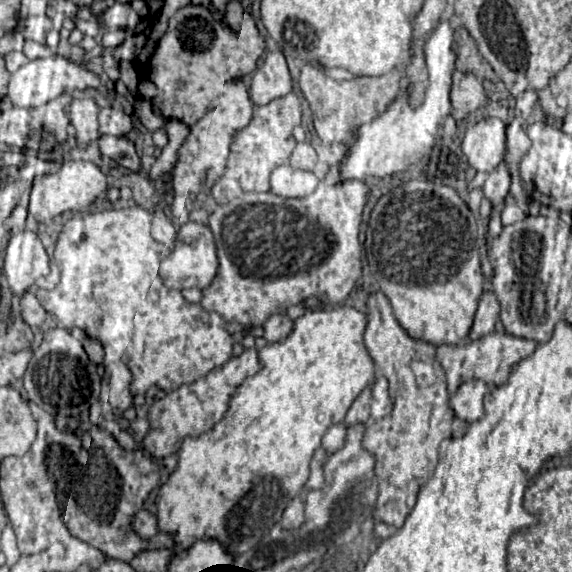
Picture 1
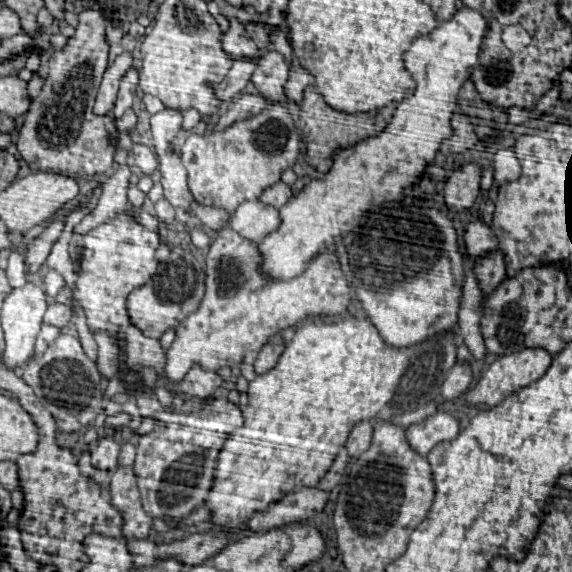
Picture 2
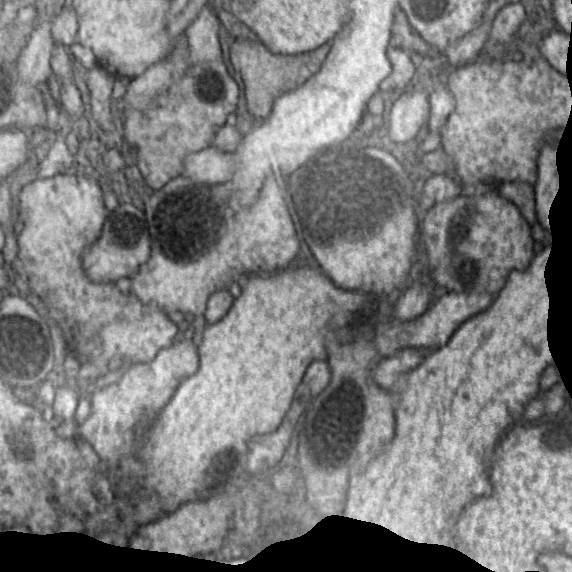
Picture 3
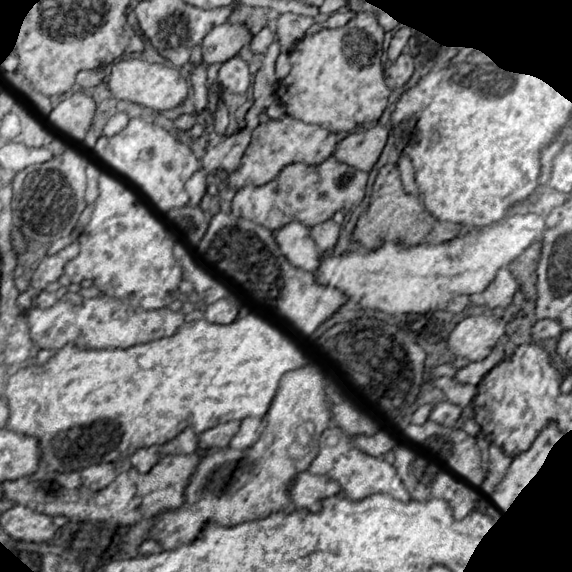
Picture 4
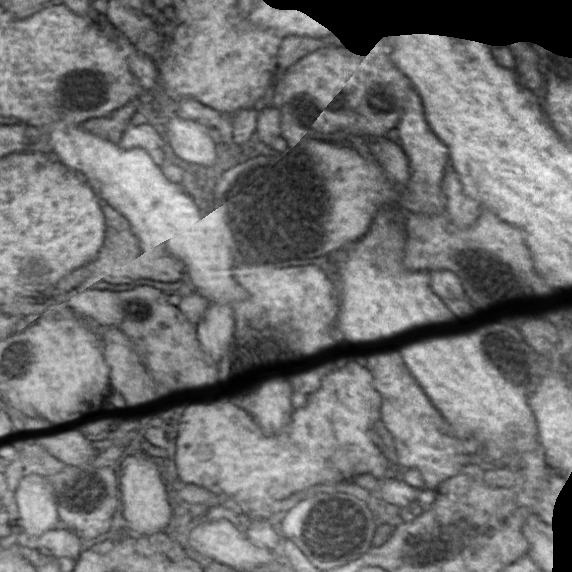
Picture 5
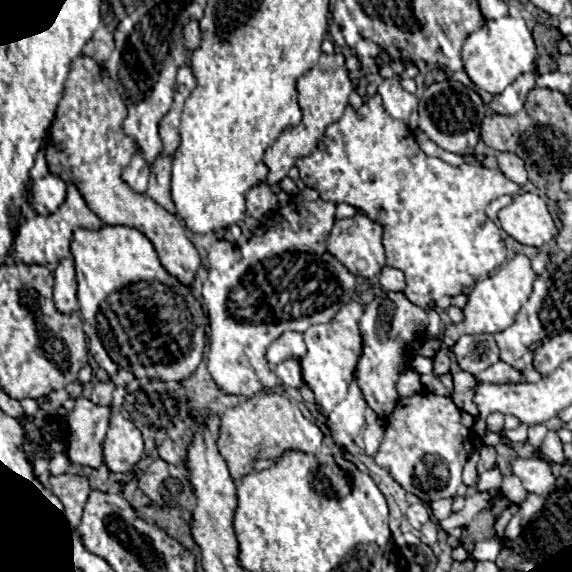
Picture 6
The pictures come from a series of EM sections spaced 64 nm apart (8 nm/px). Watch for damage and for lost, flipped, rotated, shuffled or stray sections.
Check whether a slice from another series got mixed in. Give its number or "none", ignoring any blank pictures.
none

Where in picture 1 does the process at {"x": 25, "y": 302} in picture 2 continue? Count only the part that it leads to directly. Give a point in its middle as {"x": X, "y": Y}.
{"x": 25, "y": 261}

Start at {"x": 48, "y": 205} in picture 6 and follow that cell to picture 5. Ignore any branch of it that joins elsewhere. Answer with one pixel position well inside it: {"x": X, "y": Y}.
{"x": 461, "y": 209}

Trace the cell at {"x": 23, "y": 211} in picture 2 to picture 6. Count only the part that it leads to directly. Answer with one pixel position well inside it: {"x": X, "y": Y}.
{"x": 494, "y": 302}

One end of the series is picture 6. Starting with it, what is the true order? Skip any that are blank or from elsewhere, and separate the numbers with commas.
6, 1, 4, 5, 3, 2

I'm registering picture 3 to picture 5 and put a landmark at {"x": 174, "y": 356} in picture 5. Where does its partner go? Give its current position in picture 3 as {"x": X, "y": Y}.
{"x": 178, "y": 131}

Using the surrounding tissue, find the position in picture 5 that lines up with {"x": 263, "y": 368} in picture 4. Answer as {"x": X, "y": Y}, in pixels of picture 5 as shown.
{"x": 385, "y": 297}

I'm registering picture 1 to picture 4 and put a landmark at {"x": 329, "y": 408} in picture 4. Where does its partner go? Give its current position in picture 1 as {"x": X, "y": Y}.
{"x": 420, "y": 334}

